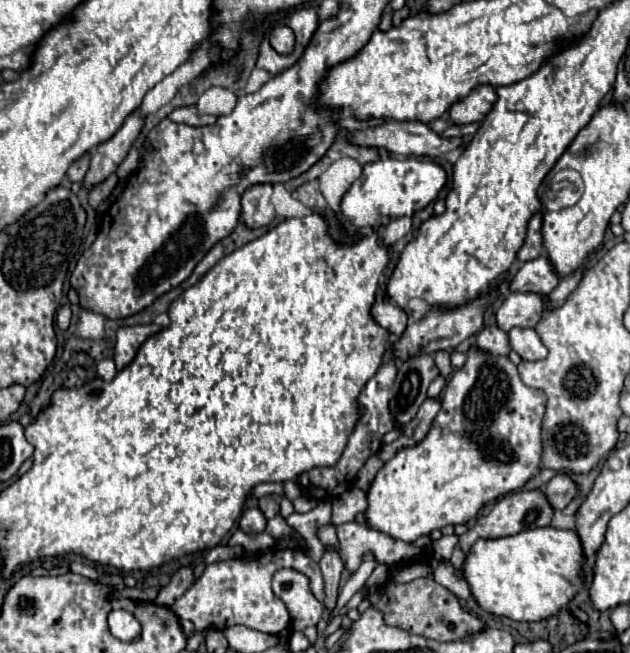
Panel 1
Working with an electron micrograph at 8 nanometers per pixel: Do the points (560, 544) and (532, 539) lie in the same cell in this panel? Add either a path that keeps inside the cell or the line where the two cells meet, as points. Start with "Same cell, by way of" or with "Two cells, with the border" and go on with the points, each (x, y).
Same cell, by way of (548, 543)

